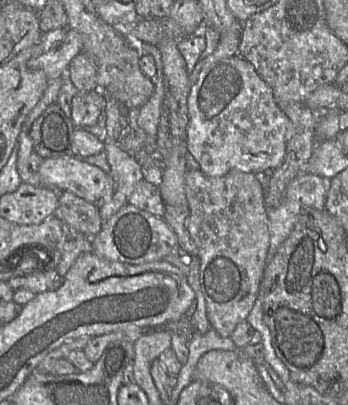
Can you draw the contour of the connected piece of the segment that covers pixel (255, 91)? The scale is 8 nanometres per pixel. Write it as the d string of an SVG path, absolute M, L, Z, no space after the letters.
M237 54L205 64L188 95L187 150L211 177L233 170L270 173L286 155L289 119L254 66Z

